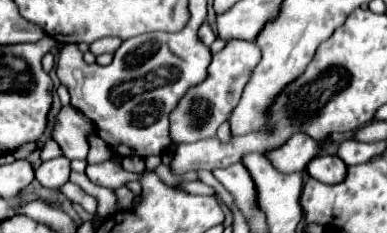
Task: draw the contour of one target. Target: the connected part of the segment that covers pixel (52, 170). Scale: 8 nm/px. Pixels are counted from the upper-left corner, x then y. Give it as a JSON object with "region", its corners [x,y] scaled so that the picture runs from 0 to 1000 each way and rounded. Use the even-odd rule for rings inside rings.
{"region":[[[165,674],[114,691],[93,725],[93,768],[124,811],[155,811],[176,777],[176,751],[181,751],[181,691]]]}

